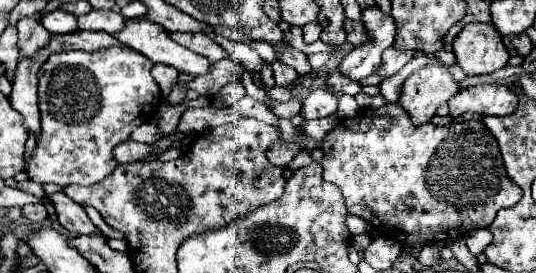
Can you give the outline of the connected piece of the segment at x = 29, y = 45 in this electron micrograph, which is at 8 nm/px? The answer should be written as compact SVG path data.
M22 17L18 21L18 35L20 35L18 49L28 57L34 55L40 47L44 47L50 41L50 33L34 17Z

